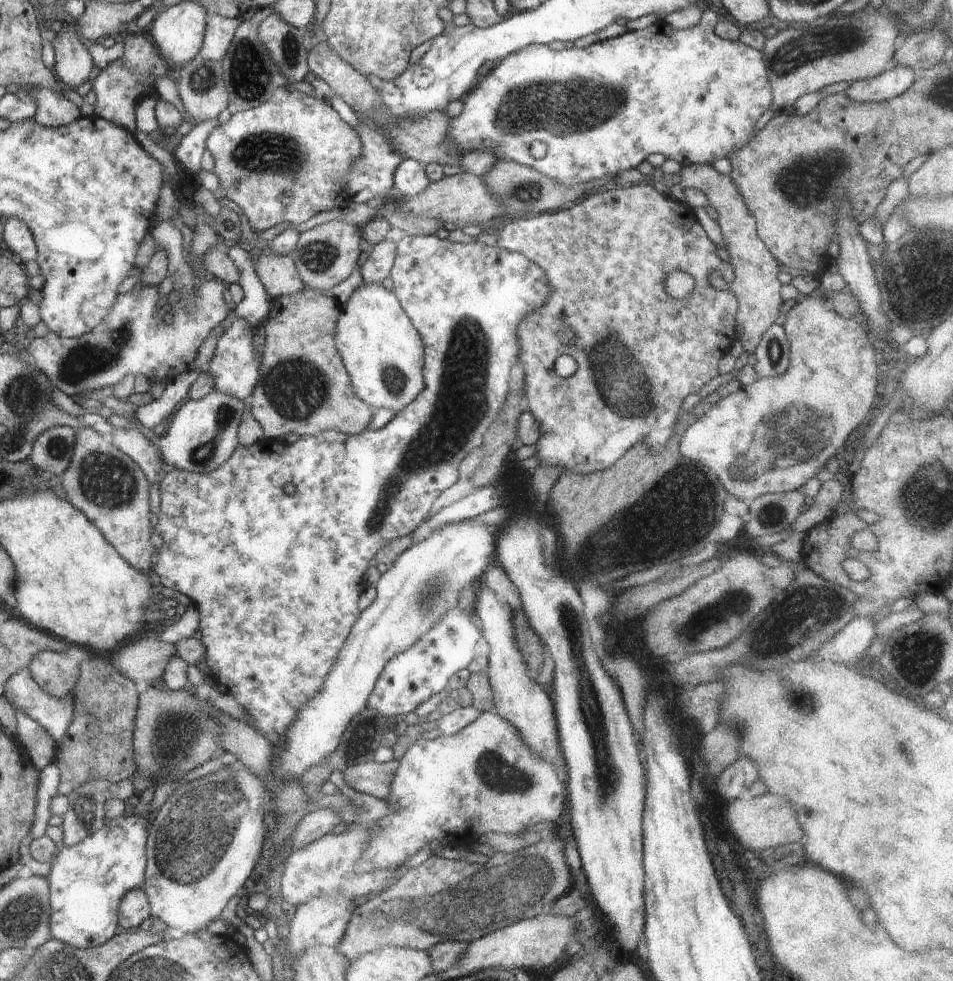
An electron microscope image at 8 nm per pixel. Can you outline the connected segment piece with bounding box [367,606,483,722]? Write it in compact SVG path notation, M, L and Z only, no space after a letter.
M460 606L458 610L447 612L433 629L424 633L408 650L387 662L368 697L368 707L396 722L433 694L442 692L452 675L466 669L476 656L476 644L483 634L473 612Z

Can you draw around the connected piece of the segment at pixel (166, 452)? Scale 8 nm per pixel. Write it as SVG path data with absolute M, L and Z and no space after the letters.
M212 391L200 400L188 400L170 418L166 433L156 444L163 462L191 473L210 474L219 469L240 445L238 428L244 409L243 401L218 391Z

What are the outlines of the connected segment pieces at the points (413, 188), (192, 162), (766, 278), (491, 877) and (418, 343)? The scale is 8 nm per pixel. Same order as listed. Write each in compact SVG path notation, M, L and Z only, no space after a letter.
M402 159L393 176L393 186L396 186L403 196L415 195L430 183L424 164L414 159Z
M217 118L201 121L178 140L174 156L188 171L198 173L201 170L200 159L206 149L205 140L218 124Z
M686 165L676 176L676 181L682 189L692 187L702 191L716 212L723 232L723 242L728 251L735 277L729 283L730 290L737 296L736 324L738 340L744 352L753 353L762 335L776 322L780 314L783 298L780 296L782 284L778 281L780 264L760 240L757 233L755 218L749 213L744 199L737 186L731 182L729 175L716 171L712 165Z
M553 833L520 850L511 853L496 852L485 863L469 863L462 859L431 855L416 868L404 871L395 883L388 885L379 895L356 906L342 942L335 949L344 954L349 962L369 950L385 946L427 951L442 941L469 943L490 931L547 912L572 888L571 870L566 862L564 849L562 838Z
M377 282L361 284L341 305L341 313L336 321L334 342L348 371L355 393L361 401L367 402L374 410L391 408L397 412L407 407L423 389L424 345L412 321L402 310L395 292Z

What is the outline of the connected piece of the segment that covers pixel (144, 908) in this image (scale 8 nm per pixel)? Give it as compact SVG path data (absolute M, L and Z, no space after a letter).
M143 886L138 889L129 890L123 896L119 904L119 928L138 929L140 924L151 916L149 898Z

